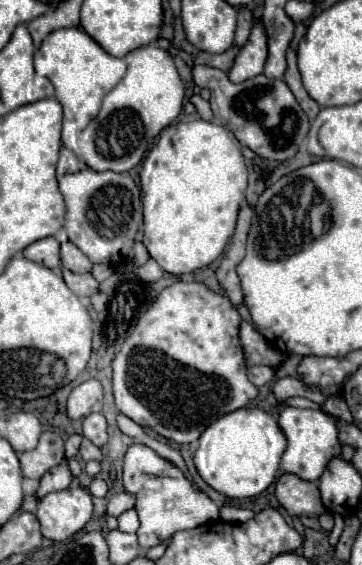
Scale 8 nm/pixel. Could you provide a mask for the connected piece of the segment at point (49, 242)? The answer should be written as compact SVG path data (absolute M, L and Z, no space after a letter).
M45 237L35 243L31 243L23 255L39 265L45 265L49 269L59 269L61 259L59 259L59 241L55 237Z

